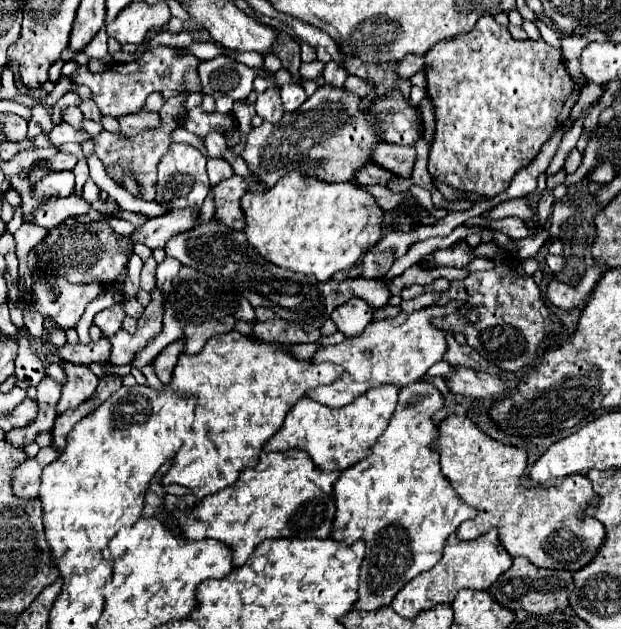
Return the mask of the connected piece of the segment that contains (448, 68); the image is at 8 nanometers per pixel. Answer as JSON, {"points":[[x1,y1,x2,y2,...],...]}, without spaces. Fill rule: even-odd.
{"points":[[492,16,480,18,472,32,460,34,448,42,438,42,424,54,424,72,426,94,432,100,436,114,428,172,432,178,452,188,476,192,484,198,504,192,514,174,536,158,550,134,568,120,582,92,582,86,568,74,560,48,546,44,544,40,514,40,506,26,496,24]]}

